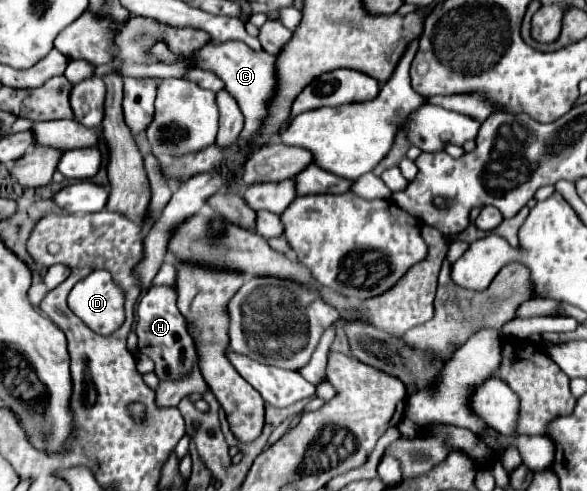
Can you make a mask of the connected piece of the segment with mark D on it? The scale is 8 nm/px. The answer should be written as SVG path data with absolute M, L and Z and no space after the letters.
M107 271L83 277L67 297L69 309L95 333L111 335L123 321L123 293Z

